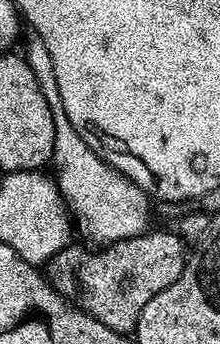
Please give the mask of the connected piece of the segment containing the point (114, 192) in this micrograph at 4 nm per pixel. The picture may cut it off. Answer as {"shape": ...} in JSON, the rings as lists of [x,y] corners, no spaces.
{"shape":[[[30,35],[28,39],[29,45],[23,49],[23,55],[31,66],[31,74],[35,74],[35,82],[39,82],[39,90],[43,94],[43,98],[47,98],[47,106],[51,106],[51,114],[55,122],[55,146],[53,147],[51,168],[54,168],[52,171],[55,173],[57,188],[61,192],[61,197],[65,199],[76,231],[78,228],[87,239],[94,240],[94,245],[97,246],[113,244],[116,240],[126,240],[132,236],[140,236],[150,227],[150,193],[135,186],[121,172],[116,172],[110,164],[103,162],[103,158],[99,158],[99,154],[95,154],[95,150],[91,150],[91,146],[87,146],[87,142],[83,142],[83,138],[79,138],[75,126],[71,126],[71,122],[63,110],[63,102],[59,98],[59,82],[55,82],[55,66],[51,62],[51,54],[47,54],[47,46],[43,46],[43,42],[37,36]]]}

